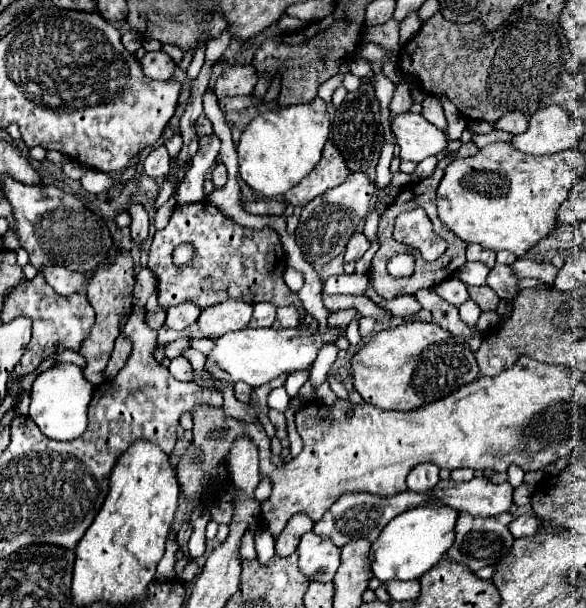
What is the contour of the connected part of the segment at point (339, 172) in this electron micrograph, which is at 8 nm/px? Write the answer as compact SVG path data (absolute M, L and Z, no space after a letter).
M331 141L325 143L323 147L323 155L321 161L315 165L315 169L303 177L303 181L299 181L299 185L295 185L293 189L289 189L283 199L291 205L307 205L313 197L325 193L327 189L333 189L337 185L341 185L349 175L349 169L339 153L339 149L335 149L335 145Z

